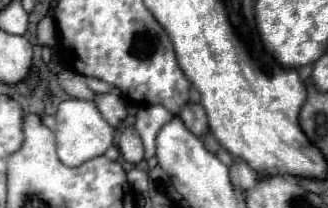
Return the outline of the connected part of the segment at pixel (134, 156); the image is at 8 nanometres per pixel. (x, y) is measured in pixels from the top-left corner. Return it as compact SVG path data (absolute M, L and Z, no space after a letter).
M126 127L120 135L120 141L118 141L118 149L122 153L122 157L128 161L128 163L140 163L144 161L144 145L142 145L142 139L138 135L138 131L134 127Z

